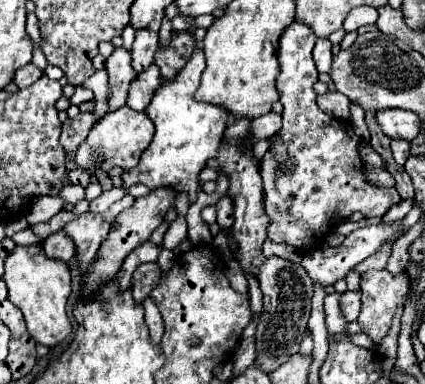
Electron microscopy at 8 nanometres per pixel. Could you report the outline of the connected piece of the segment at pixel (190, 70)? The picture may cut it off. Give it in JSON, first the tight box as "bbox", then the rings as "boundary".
{"bbox":[122,47,230,203],"boundary":[[[196,47],[192,57],[186,61],[184,69],[180,69],[170,83],[166,81],[156,89],[152,103],[146,107],[146,115],[156,125],[156,135],[148,145],[148,149],[142,153],[138,167],[124,171],[122,175],[124,187],[136,183],[144,183],[150,189],[174,187],[176,191],[186,191],[190,203],[196,201],[198,175],[204,169],[206,161],[216,155],[218,143],[230,119],[230,113],[226,109],[214,107],[210,103],[200,103],[194,99],[202,71],[204,71],[204,51],[202,47]]]}

